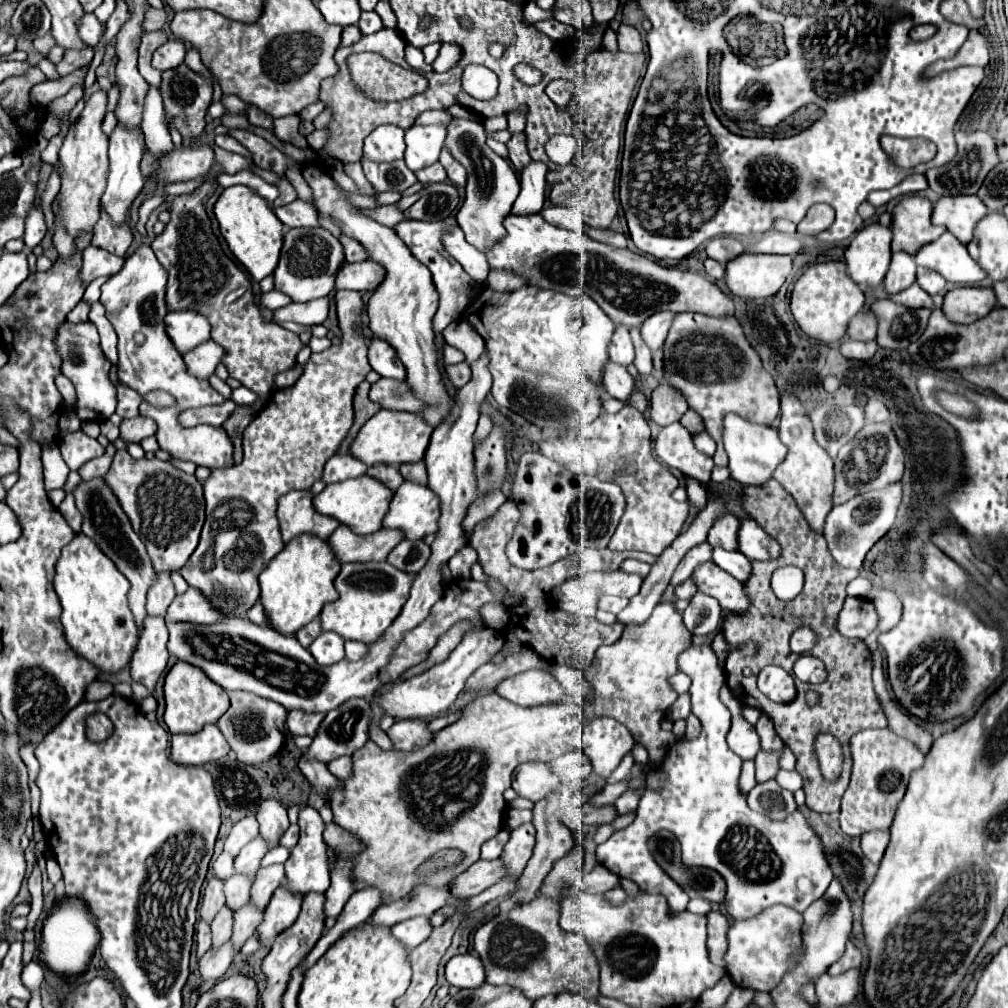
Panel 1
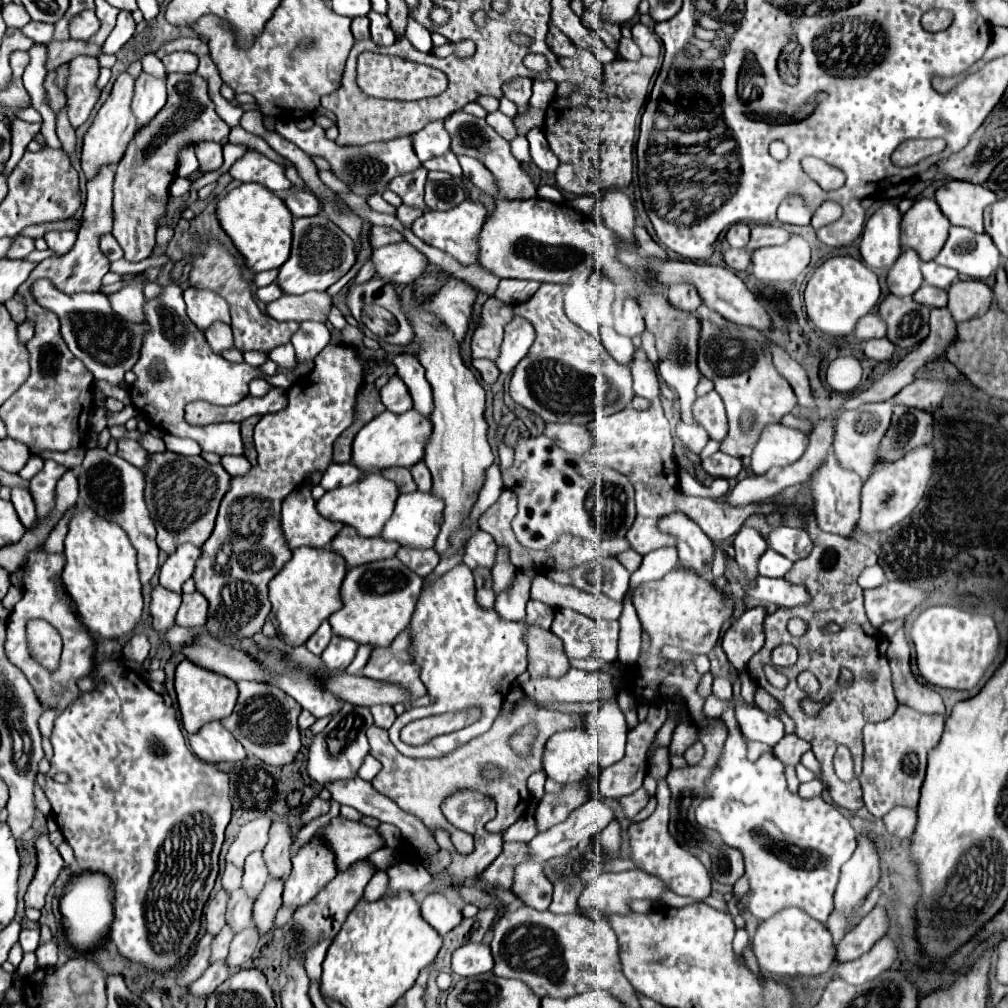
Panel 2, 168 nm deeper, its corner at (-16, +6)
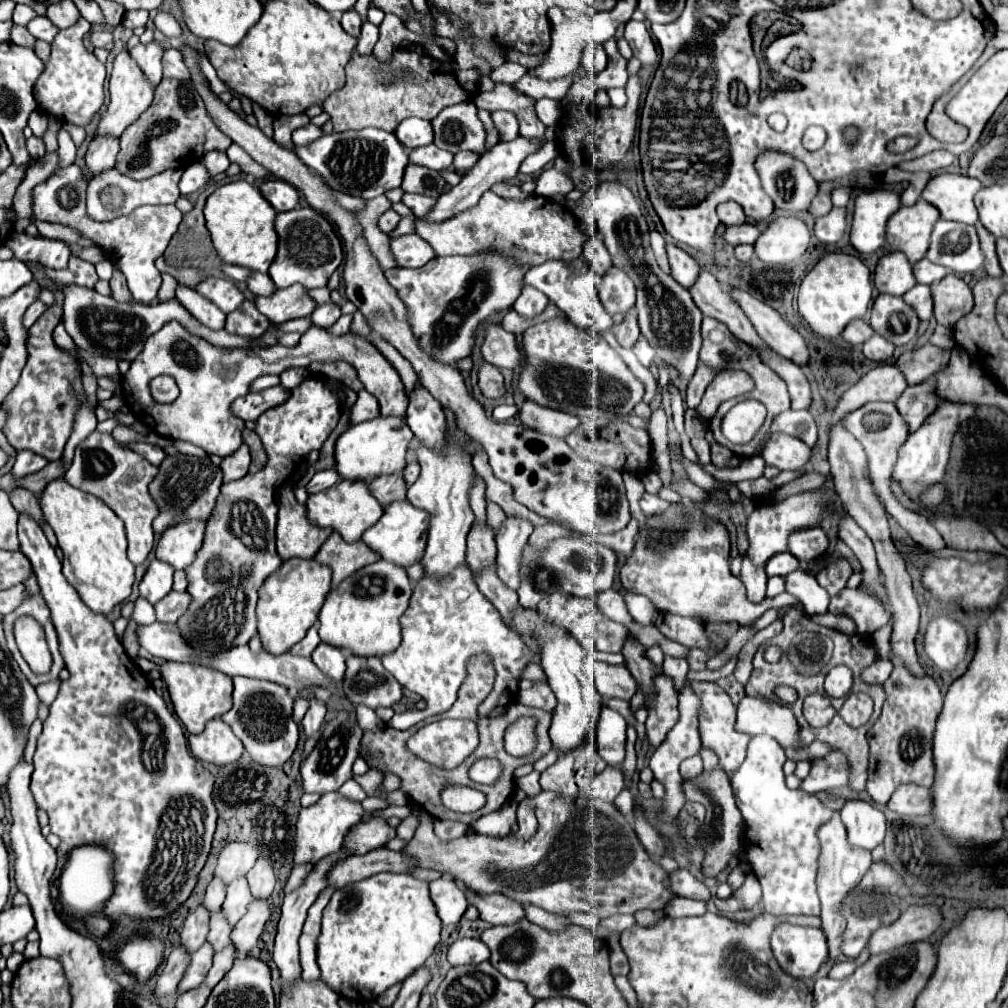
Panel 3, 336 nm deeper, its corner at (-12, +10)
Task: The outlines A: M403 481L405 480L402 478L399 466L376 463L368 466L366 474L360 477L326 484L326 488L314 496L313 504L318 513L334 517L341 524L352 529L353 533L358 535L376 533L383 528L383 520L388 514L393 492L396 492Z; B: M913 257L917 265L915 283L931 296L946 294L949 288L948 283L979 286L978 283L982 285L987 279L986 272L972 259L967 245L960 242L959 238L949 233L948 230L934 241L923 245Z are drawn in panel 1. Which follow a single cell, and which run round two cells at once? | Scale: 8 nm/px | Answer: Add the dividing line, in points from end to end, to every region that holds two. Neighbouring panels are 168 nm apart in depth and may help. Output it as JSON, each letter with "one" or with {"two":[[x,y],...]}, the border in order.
{"A":{"two":[[365,474],[373,476],[393,491]]},"B":{"two":[[917,266],[921,265],[932,268],[947,283]]}}

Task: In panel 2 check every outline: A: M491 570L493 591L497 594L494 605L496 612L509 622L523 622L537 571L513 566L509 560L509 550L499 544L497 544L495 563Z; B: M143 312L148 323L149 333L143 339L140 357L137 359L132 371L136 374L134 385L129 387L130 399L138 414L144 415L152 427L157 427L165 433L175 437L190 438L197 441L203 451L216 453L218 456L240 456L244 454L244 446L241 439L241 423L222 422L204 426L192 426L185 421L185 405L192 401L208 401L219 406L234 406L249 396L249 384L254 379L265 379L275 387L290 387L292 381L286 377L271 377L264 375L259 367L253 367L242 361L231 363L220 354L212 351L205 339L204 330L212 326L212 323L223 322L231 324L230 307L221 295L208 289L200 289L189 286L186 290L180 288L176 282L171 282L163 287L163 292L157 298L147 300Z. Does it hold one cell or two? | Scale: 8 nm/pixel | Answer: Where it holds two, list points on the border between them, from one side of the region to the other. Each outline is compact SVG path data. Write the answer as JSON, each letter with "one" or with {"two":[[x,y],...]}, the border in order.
{"A":{"two":[[516,567],[510,586],[497,594]]},"B":{"two":[[183,290],[182,298],[187,316],[202,332]]}}

